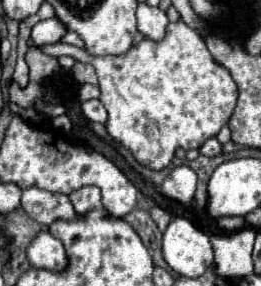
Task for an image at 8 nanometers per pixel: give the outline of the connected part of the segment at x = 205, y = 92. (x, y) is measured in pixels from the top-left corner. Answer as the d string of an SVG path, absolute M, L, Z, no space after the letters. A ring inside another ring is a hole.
M183 21L169 23L163 41L143 39L125 55L91 57L87 51L67 43L41 49L53 57L71 55L95 67L101 103L109 113L107 133L129 149L137 163L153 171L163 171L179 147L185 151L199 149L209 137L215 137L227 125L237 103L237 85L229 71L213 61L205 41Z

